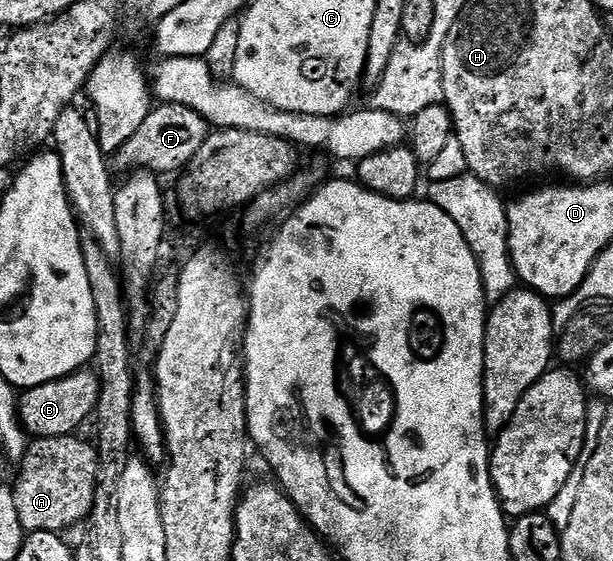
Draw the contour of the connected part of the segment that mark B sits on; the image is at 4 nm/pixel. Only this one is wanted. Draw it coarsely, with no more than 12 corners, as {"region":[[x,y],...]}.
{"region":[[97,370],[25,388],[16,419],[34,439],[91,422]]}

